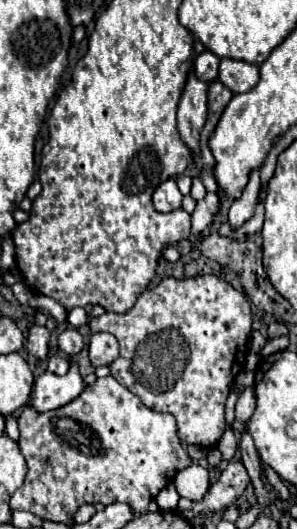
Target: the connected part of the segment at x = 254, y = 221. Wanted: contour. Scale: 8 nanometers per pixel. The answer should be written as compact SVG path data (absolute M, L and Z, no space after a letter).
M258 197L254 215L252 215L240 229L236 229L234 239L236 239L236 241L246 241L250 235L254 235L254 233L258 233L258 231L262 229L262 221L264 221L264 201Z

